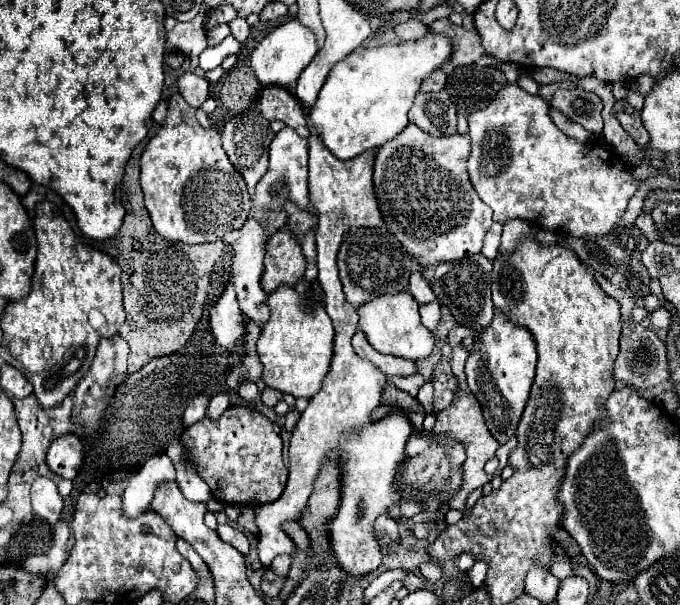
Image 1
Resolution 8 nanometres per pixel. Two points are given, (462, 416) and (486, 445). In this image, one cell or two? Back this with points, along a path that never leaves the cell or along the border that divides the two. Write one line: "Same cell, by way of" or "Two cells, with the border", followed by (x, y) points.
Same cell, by way of (477, 428)

